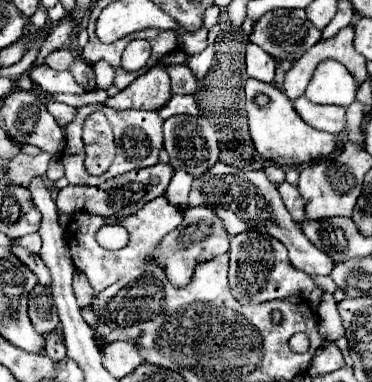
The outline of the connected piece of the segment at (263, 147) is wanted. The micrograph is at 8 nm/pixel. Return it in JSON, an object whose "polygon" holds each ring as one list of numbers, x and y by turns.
{"polygon":[[246,80,246,112,250,136,256,150,270,162,278,166,300,166,304,162,312,162,330,154,336,146,336,136,328,132,320,132,310,128,296,110,292,108,292,100,278,90,274,84,264,84,260,80]]}

